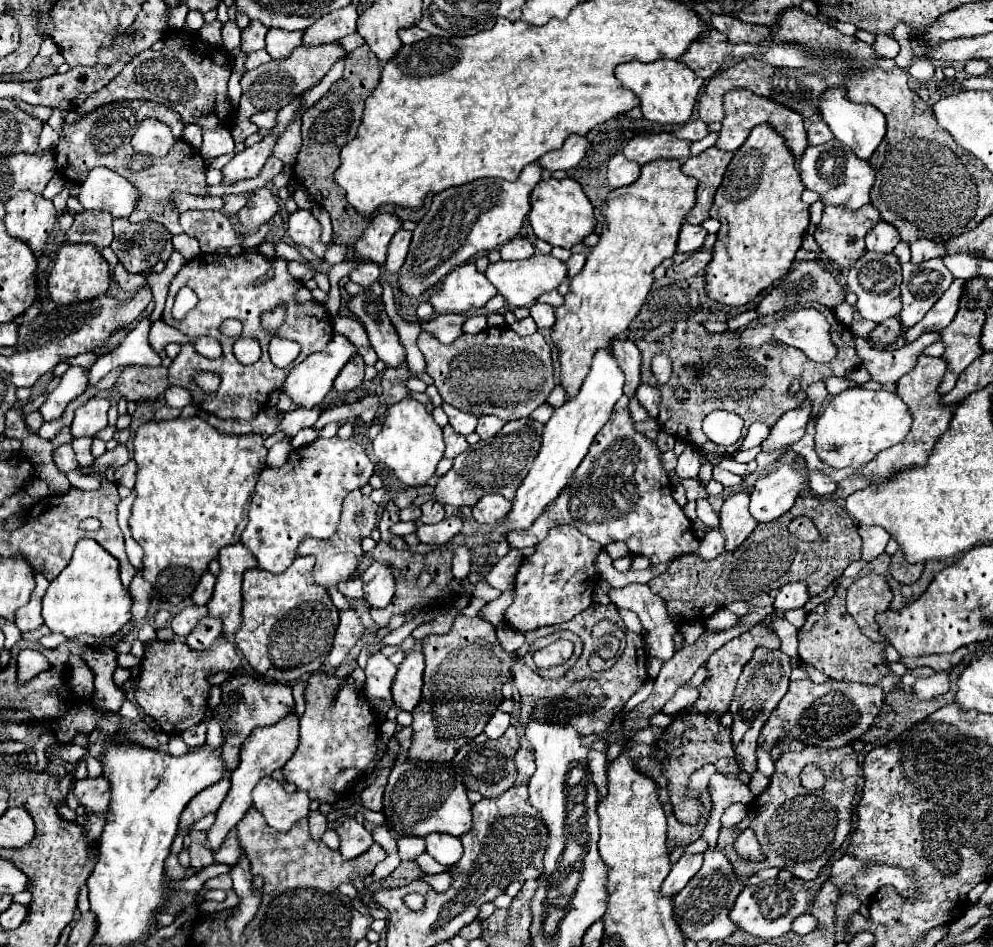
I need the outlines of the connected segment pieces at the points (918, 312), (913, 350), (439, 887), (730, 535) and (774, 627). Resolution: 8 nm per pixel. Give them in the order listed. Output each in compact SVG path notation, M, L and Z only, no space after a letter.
M942 257L922 261L922 263L904 263L902 265L902 311L898 321L902 331L916 325L940 299L940 295L950 287L952 273L942 263Z
M924 333L914 343L908 343L900 349L880 351L880 349L872 349L864 339L858 337L856 355L862 359L862 367L868 369L868 373L874 381L884 383L884 385L894 385L904 375L904 371L914 367L922 349L936 341L940 341L938 333Z
M446 871L435 875L425 874L423 879L426 883L430 883L436 892L444 892L450 888L450 873L446 873Z
M748 493L730 495L720 509L720 529L724 531L726 551L738 549L758 525L752 521L752 515L748 515L748 499Z
M775 613L768 614L758 625L769 627L780 639L780 650L791 658L798 657L798 630Z

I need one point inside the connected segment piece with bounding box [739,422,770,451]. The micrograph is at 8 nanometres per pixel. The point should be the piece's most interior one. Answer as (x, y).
(756, 429)

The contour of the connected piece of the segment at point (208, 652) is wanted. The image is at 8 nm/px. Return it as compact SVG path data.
M218 637L210 649L196 651L186 643L176 641L150 641L144 647L140 661L140 675L136 677L136 703L150 715L166 735L180 735L184 729L198 725L206 717L208 701L208 677L216 671L236 671L240 657L232 643Z

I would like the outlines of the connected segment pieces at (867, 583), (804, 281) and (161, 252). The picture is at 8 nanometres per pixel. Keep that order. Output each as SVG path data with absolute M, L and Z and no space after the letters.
M866 575L866 579L854 581L848 587L848 611L860 625L860 631L877 643L884 643L884 637L876 627L874 615L886 611L892 601L892 591L882 575Z
M802 261L798 265L794 265L794 269L782 277L776 287L766 293L766 297L760 301L760 305L756 307L756 311L760 313L760 317L766 317L766 315L774 315L778 313L780 309L786 311L790 309L794 303L796 305L808 305L808 303L818 303L818 305L824 305L828 309L834 309L836 305L840 305L844 301L844 287L836 283L836 279L832 277L830 271L826 271L820 261Z
M118 218L114 219L114 241L110 249L128 273L142 273L157 261L169 259L174 251L171 239L170 231L156 221L133 223Z

